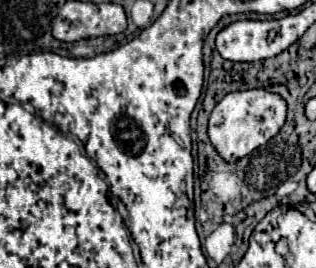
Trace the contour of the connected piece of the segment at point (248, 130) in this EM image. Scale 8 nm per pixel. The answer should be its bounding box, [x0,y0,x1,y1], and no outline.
[208,88,286,162]

